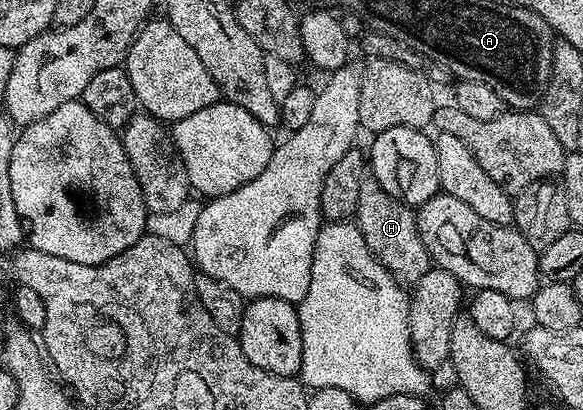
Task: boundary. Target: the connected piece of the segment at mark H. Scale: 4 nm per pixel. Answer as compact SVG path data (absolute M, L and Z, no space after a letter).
M365 176L362 188L358 188L358 208L354 221L370 252L393 274L401 286L411 288L422 280L422 276L426 276L433 261L418 232L416 210L405 204L401 198L390 196L390 192L386 192L386 188L382 188L374 177Z

